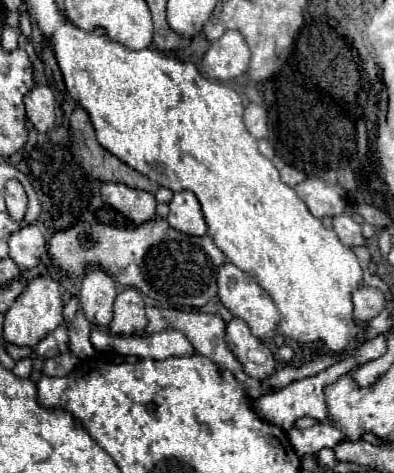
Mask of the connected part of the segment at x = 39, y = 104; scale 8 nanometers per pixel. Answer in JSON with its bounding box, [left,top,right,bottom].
[24,86,55,132]

